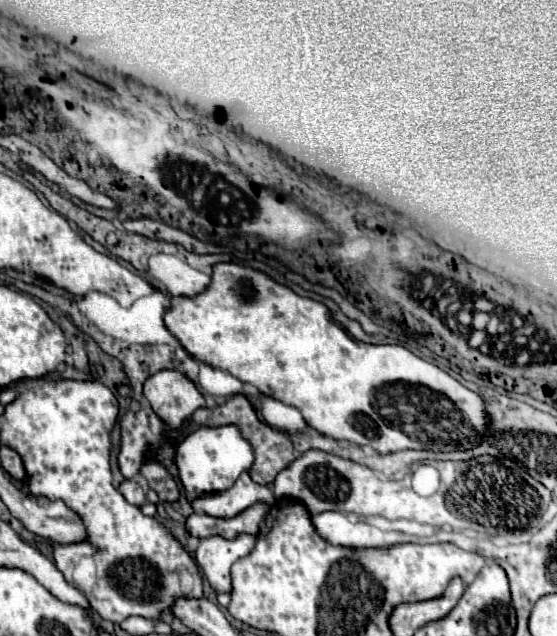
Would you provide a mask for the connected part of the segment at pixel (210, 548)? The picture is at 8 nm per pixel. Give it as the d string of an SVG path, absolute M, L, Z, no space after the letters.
M242 534L234 540L226 540L220 536L202 538L200 546L196 550L196 564L200 564L200 570L214 592L230 592L232 580L230 580L230 568L240 558L246 556L256 544L256 536Z

